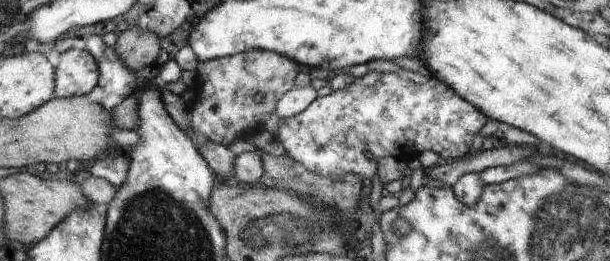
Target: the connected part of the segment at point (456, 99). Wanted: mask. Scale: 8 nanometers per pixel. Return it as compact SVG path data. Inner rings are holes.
M405 69L390 74L370 71L362 78L355 78L346 88L333 91L324 98L317 97L306 110L292 116L292 119L280 118L276 136L287 156L309 172L334 175L336 178L351 173L363 180L373 178L382 158L405 159L407 154L419 156L424 151L434 151L444 160L459 160L470 155L474 137L487 122L482 112L433 76L422 76Z

